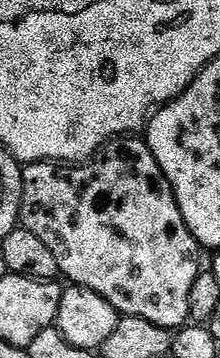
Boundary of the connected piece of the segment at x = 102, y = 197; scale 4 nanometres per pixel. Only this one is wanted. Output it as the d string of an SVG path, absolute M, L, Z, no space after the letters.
M126 135L111 140L94 157L78 164L76 167L66 167L64 164L51 161L35 161L26 164L21 170L21 215L19 225L20 228L31 231L31 235L43 239L43 243L47 243L51 255L55 255L55 263L59 263L61 268L60 276L62 278L66 277L66 282L95 291L95 295L107 299L107 303L111 303L111 307L115 307L121 317L147 319L147 323L155 323L164 329L176 331L189 321L191 283L195 283L199 272L199 266L197 266L199 246L179 211L179 203L175 199L173 188L169 186L169 180L163 175L155 155L144 140L136 141L137 139L136 136Z

